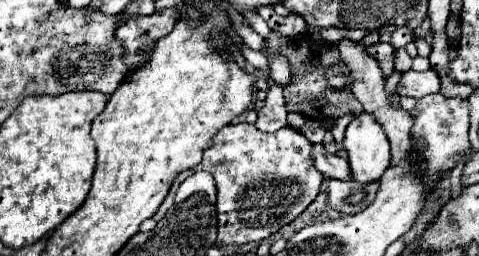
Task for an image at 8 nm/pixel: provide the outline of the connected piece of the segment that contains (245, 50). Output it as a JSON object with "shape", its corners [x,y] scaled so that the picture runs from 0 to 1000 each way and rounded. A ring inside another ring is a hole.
{"shape":[[[505,180],[505,211],[509,211],[509,227],[514,227],[530,266],[543,266],[543,273],[559,281],[559,234],[551,227],[551,211],[530,203],[530,195],[522,195],[518,180]]]}

